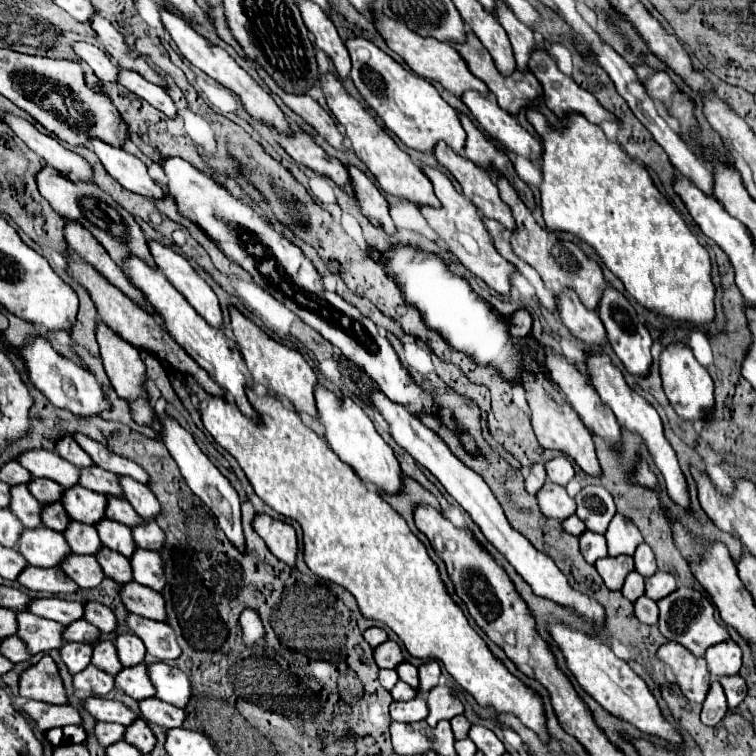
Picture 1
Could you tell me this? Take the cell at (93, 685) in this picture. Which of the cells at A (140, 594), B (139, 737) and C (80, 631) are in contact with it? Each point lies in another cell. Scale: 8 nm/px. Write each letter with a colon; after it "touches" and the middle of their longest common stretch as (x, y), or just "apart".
A: apart
B: apart
C: apart

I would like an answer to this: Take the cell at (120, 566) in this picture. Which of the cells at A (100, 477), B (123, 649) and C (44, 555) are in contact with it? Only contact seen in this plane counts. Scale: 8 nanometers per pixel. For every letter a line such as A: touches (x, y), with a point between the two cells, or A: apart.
A: apart
B: apart
C: apart

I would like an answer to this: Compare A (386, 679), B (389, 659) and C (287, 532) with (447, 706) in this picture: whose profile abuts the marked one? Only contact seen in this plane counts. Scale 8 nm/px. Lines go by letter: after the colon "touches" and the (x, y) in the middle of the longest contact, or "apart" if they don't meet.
A: apart
B: apart
C: apart

